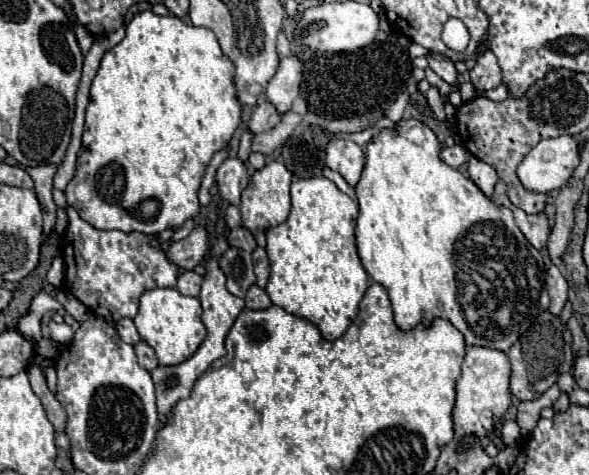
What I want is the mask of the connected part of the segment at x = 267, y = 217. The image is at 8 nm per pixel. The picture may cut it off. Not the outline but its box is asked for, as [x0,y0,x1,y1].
[240,162,292,232]

